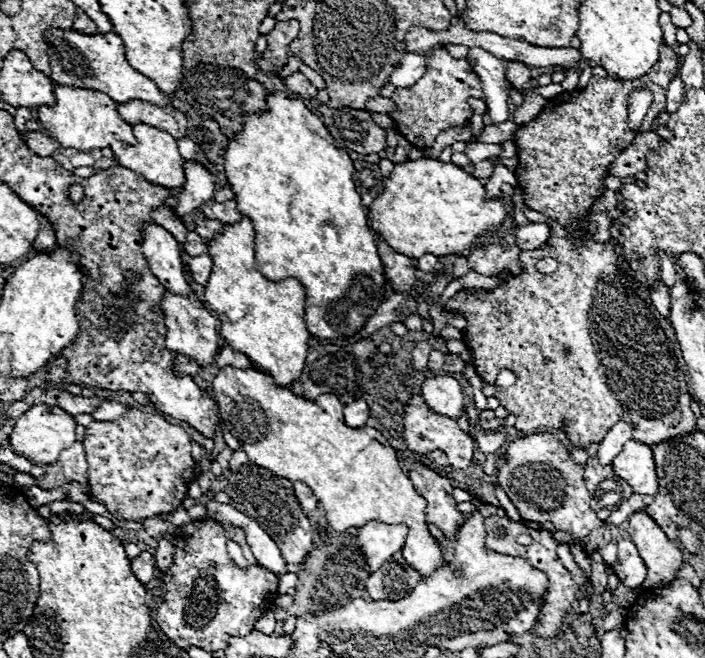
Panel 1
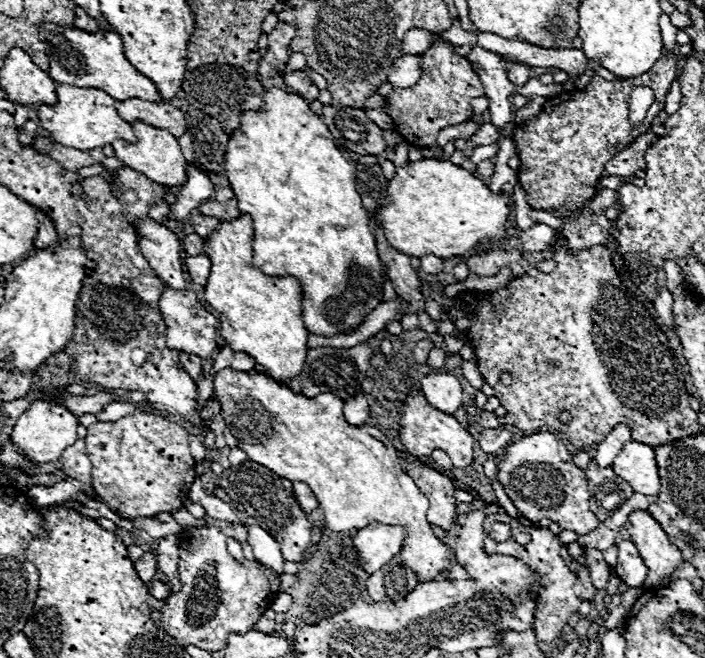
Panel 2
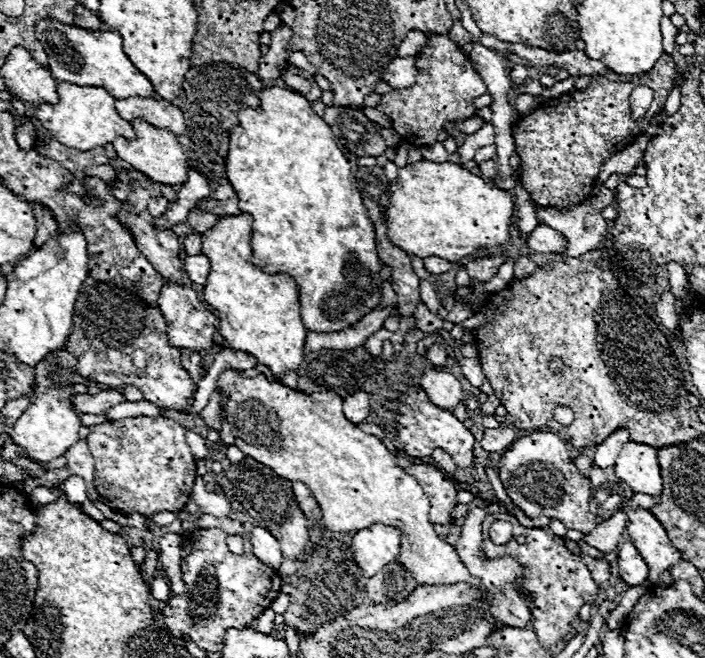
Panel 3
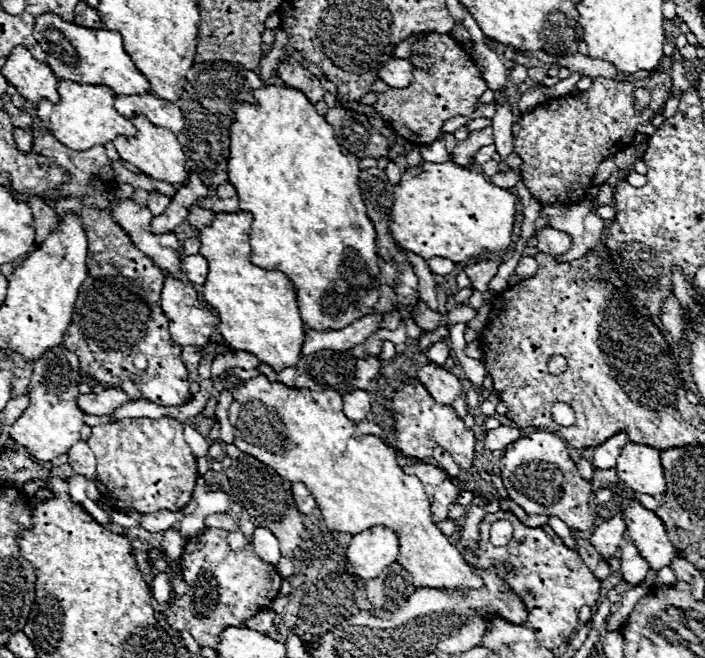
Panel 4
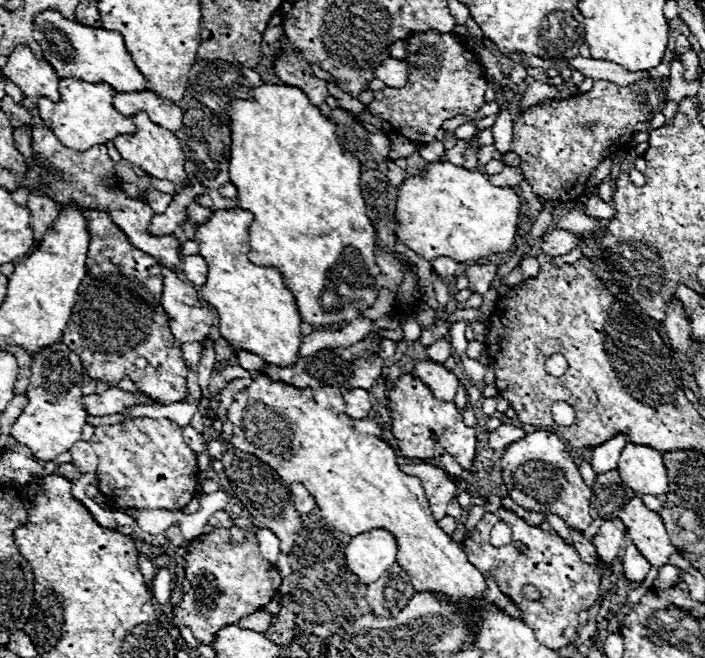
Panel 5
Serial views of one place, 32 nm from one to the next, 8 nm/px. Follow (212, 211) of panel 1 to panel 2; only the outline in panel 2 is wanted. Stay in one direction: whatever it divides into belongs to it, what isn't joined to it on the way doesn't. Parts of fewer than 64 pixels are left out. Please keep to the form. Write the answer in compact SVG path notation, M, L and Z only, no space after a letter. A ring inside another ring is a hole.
M200 206L198 210L200 210L202 214L216 216L218 220L232 220L232 218L238 218L238 216L240 216L238 206Z

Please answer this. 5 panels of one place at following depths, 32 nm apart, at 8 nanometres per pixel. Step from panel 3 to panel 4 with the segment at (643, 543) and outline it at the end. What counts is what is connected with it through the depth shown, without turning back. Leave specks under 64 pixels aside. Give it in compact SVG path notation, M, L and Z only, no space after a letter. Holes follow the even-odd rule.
M632 500L620 514L624 518L630 540L646 558L650 568L658 572L660 568L670 566L672 558L678 556L678 550L668 540L662 520L658 520L652 510L640 506L638 500Z

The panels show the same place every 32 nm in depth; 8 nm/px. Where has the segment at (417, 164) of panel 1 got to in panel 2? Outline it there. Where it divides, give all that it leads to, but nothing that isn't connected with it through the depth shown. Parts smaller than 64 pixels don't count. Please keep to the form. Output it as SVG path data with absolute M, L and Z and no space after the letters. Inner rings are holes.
M418 160L408 162L402 168L396 168L394 180L388 182L386 202L380 206L378 220L384 226L386 240L408 256L428 256L434 254L438 258L462 258L466 252L476 250L480 244L494 244L506 238L506 222L510 216L512 200L504 192L492 192L478 176L470 174L462 166L452 162L438 160Z

